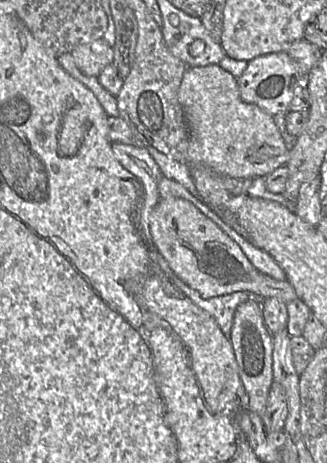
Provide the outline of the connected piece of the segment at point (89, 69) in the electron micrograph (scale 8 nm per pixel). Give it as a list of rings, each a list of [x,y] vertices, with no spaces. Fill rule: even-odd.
[[[103,38],[80,44],[71,54],[77,67],[87,76],[98,77],[114,60],[113,48]]]

